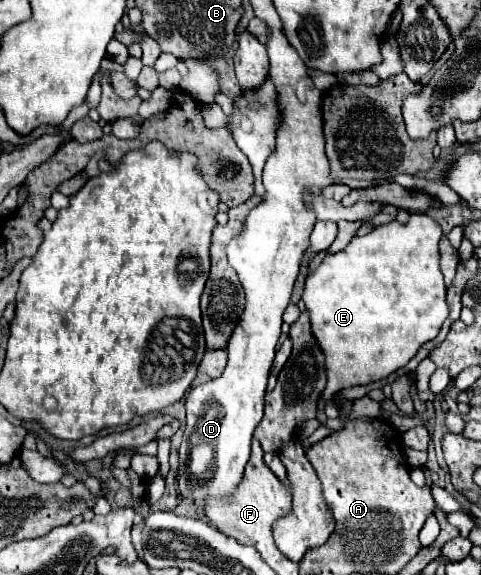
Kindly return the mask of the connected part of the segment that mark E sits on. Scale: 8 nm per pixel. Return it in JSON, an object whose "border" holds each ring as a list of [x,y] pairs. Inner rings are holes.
{"border":[[[411,214],[407,224],[397,220],[373,228],[365,236],[355,236],[347,248],[323,258],[307,276],[303,302],[311,314],[311,328],[325,352],[327,385],[318,400],[318,412],[341,388],[369,384],[403,368],[427,340],[433,340],[449,314],[445,300],[445,280],[439,266],[439,240],[443,230],[429,214]]]}

